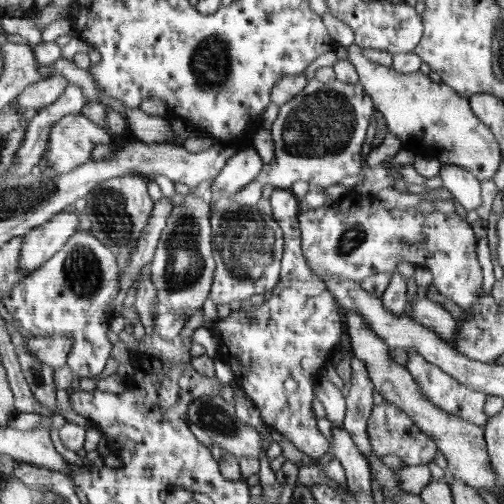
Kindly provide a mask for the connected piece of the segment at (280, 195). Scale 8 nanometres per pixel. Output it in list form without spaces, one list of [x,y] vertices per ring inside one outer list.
[[[274,189],[270,195],[273,220],[283,231],[283,256],[281,258],[280,280],[272,290],[270,299],[260,305],[245,303],[239,311],[231,311],[226,317],[218,317],[211,328],[219,340],[218,359],[232,365],[236,371],[236,380],[255,404],[264,424],[274,428],[285,436],[312,459],[318,459],[328,452],[328,438],[318,432],[316,418],[312,414],[312,381],[314,374],[324,366],[328,350],[340,342],[342,336],[342,314],[334,302],[334,294],[309,267],[302,252],[300,222],[300,200],[289,189]]]

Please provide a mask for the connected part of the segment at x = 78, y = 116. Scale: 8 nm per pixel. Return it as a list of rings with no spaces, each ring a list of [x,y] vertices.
[[[73,113],[56,122],[49,135],[49,142],[48,152],[39,162],[40,169],[41,171],[52,169],[56,173],[62,174],[74,171],[74,168],[79,168],[82,164],[88,164],[92,160],[93,149],[98,144],[109,144],[111,135],[98,124],[88,120],[82,113]]]

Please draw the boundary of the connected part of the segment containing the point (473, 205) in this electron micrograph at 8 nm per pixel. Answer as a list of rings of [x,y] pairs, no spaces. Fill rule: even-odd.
[[[441,164],[441,171],[438,175],[442,178],[443,186],[452,193],[456,201],[464,206],[467,213],[482,206],[480,182],[478,178],[470,174],[470,171],[455,165]]]

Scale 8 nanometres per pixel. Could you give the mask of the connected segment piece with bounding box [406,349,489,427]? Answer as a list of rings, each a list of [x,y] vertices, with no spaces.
[[[410,349],[410,351],[407,351],[407,354],[409,358],[406,368],[413,374],[418,384],[421,385],[422,393],[432,403],[438,405],[438,407],[450,413],[450,415],[460,417],[478,426],[484,427],[489,422],[488,417],[484,413],[484,402],[486,402],[487,394],[478,392],[476,389],[471,389],[468,385],[462,384],[461,381],[456,380],[456,378],[444,372],[437,365],[427,361],[416,349]]]

